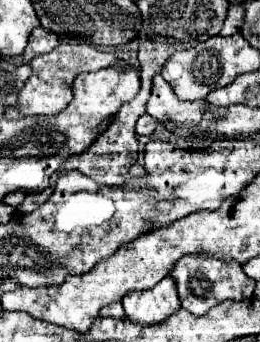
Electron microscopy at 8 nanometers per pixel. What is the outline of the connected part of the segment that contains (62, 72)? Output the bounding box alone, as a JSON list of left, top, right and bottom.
[17,44,117,116]

